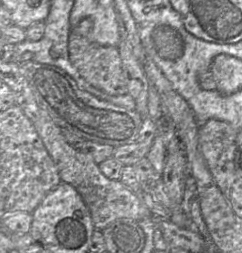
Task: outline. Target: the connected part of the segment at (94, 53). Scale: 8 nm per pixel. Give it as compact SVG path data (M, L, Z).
M83 19L71 29L68 40L69 59L79 74L93 87L113 96L128 93L127 80L124 76L118 47L102 46L92 42L88 37L92 29L92 20Z

